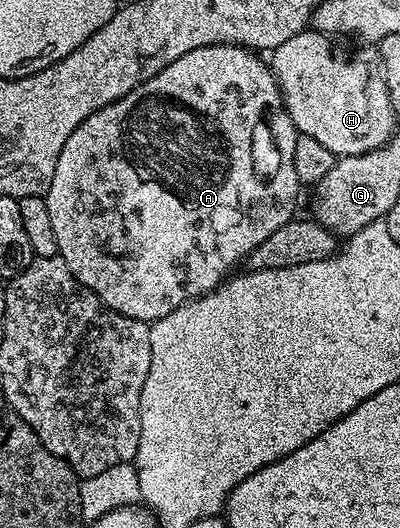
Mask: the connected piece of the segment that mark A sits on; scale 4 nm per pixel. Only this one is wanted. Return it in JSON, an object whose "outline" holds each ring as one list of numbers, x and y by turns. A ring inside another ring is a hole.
{"outline":[[221,43,220,45,208,45,200,49,192,49,192,53,184,53,184,57,176,57,176,61,172,61,172,65,160,69,160,73,156,73,156,77,144,81,139,87,132,89,127,95,120,97,112,105,92,113,92,117,84,120,76,129,76,133,72,133,72,137,68,137,68,141,64,141,64,149,60,149,60,157,56,161,56,173,52,173,50,186,44,192,44,198,48,205,48,214,52,221,52,230,56,233,57,256,68,265,68,269,76,277,76,281,80,281,80,285,84,285,92,293,96,293,96,297,100,297,100,301,108,309,133,319,143,319,149,324,160,317,168,317,168,313,180,309,180,305,184,305,189,299,197,299,199,295,207,295,210,291,221,287,228,275,226,270,237,259,245,260,250,252,256,249,256,245,268,241,268,237,272,237,272,233,276,233,276,229,280,229,280,225,284,225,295,214,294,202,298,199,300,184,296,177,294,158,296,157,296,141,300,133,294,128,294,122,284,105,282,94,278,91,278,82,275,81,274,72,270,70,267,60,265,58,257,59,254,55,257,54,253,50,236,47,233,43]]}

